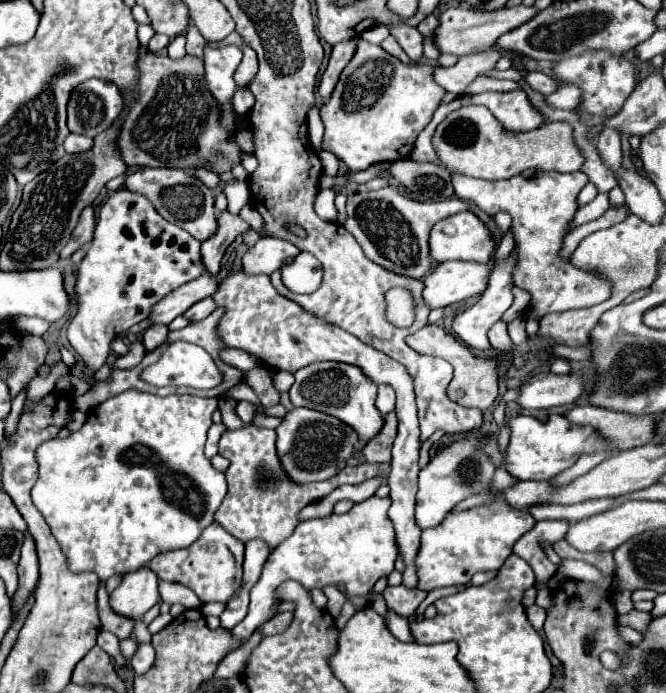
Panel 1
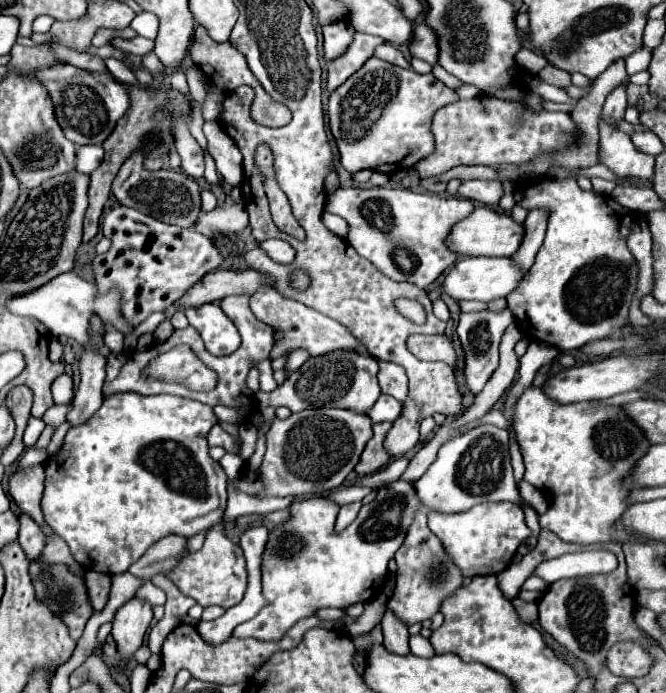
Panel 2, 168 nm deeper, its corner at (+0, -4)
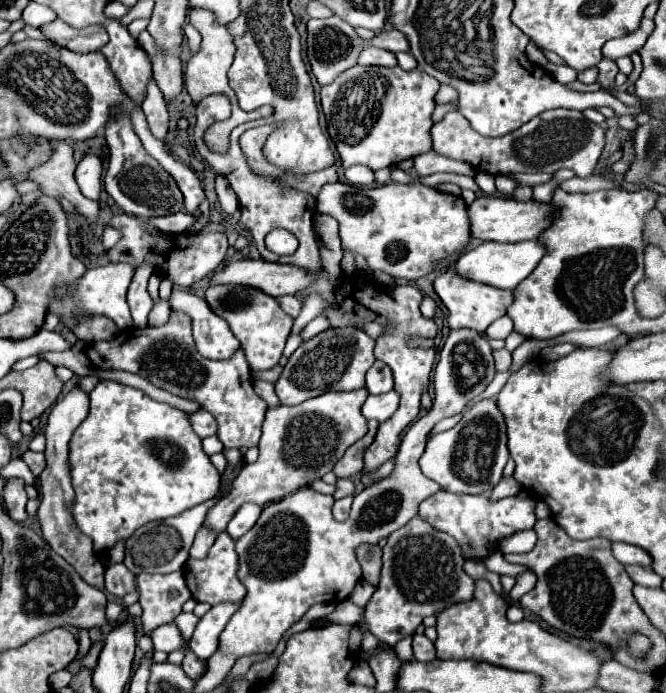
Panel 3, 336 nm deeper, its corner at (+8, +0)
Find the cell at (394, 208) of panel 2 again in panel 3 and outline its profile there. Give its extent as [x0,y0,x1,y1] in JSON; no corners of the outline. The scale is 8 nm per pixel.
[316,183,470,281]

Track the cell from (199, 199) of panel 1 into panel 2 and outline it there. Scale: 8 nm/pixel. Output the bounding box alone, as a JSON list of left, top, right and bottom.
[112,153,202,229]

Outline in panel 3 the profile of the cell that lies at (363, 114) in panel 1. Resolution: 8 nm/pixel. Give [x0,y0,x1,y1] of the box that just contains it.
[322,65,440,171]

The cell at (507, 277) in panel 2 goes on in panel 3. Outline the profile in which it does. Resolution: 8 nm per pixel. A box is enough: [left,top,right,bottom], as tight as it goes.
[456,239,546,289]

